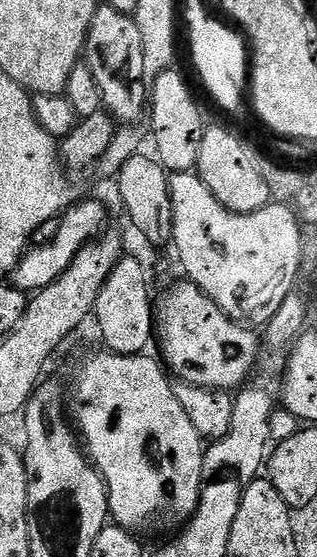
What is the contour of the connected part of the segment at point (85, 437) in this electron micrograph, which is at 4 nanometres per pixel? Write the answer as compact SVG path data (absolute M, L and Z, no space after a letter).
M101 353L92 355L79 368L74 387L68 390L68 414L90 461L106 482L110 518L138 536L181 531L197 510L204 439L192 428L188 412L176 400L167 371L157 361L142 354Z

